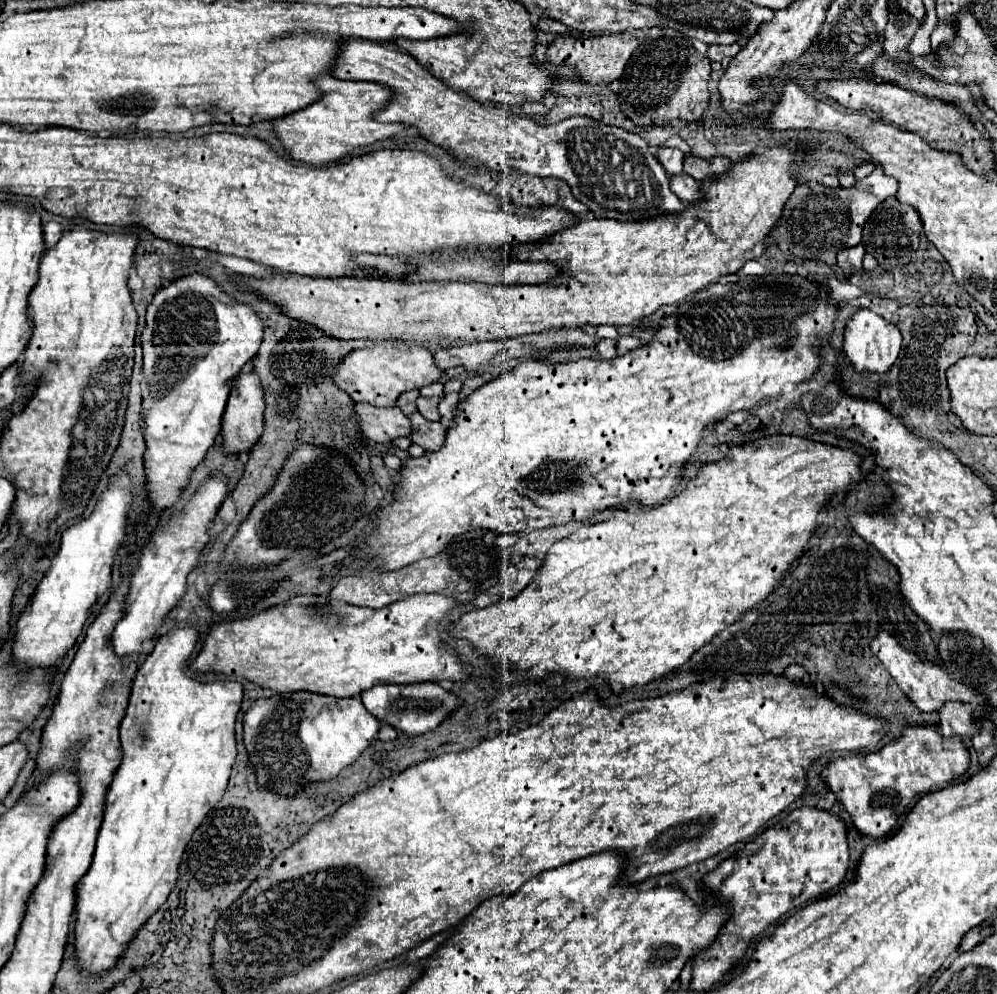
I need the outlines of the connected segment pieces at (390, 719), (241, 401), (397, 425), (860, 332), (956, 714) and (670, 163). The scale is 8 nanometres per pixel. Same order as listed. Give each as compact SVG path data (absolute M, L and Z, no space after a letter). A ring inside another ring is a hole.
M424 681L410 685L376 685L362 693L362 703L382 723L392 725L394 729L400 729L406 735L420 735L440 725L442 719L446 719L446 715L454 711L462 701L454 693L442 689L438 683Z
M248 371L242 373L236 381L234 381L234 389L228 397L228 405L224 409L224 417L222 417L222 447L228 455L240 455L242 451L250 451L260 435L262 435L262 421L264 421L264 391L262 385L258 381L258 375Z
M356 403L354 413L360 431L366 439L376 443L390 443L396 437L410 435L410 419L398 407L374 407L370 403Z
M860 309L846 321L844 353L852 361L856 371L874 371L874 373L888 371L900 353L900 343L902 343L902 335L898 327L894 323L888 323L870 309Z
M960 701L944 703L938 713L940 713L938 729L944 737L958 735L966 739L966 737L972 737L974 731L978 731L978 725L972 723L972 707L968 703L960 703Z
M660 149L658 151L658 161L662 167L668 171L668 175L678 175L682 173L682 163L684 163L684 153L680 149Z

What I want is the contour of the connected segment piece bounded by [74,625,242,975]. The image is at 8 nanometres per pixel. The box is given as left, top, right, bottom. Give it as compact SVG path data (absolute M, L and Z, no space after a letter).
M192 625L162 635L152 655L140 665L130 693L130 705L120 725L124 759L106 795L104 821L88 873L76 883L76 961L84 975L116 967L138 929L166 903L178 879L178 865L192 833L208 811L222 799L236 759L234 723L242 705L242 685L236 681L198 683L184 675L184 663L194 651L198 631Z

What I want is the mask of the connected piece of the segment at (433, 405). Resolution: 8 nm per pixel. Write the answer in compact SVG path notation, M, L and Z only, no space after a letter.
M418 397L416 399L416 407L418 411L428 419L428 421L440 421L440 413L438 413L438 403L442 397Z

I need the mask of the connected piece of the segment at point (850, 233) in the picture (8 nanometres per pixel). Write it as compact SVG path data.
M874 169L868 177L856 181L852 187L826 187L818 181L802 181L788 197L780 223L770 231L770 239L780 247L786 257L822 261L826 265L836 263L840 249L856 247L862 239L862 227L870 213L898 189L892 177L886 177L882 169Z

